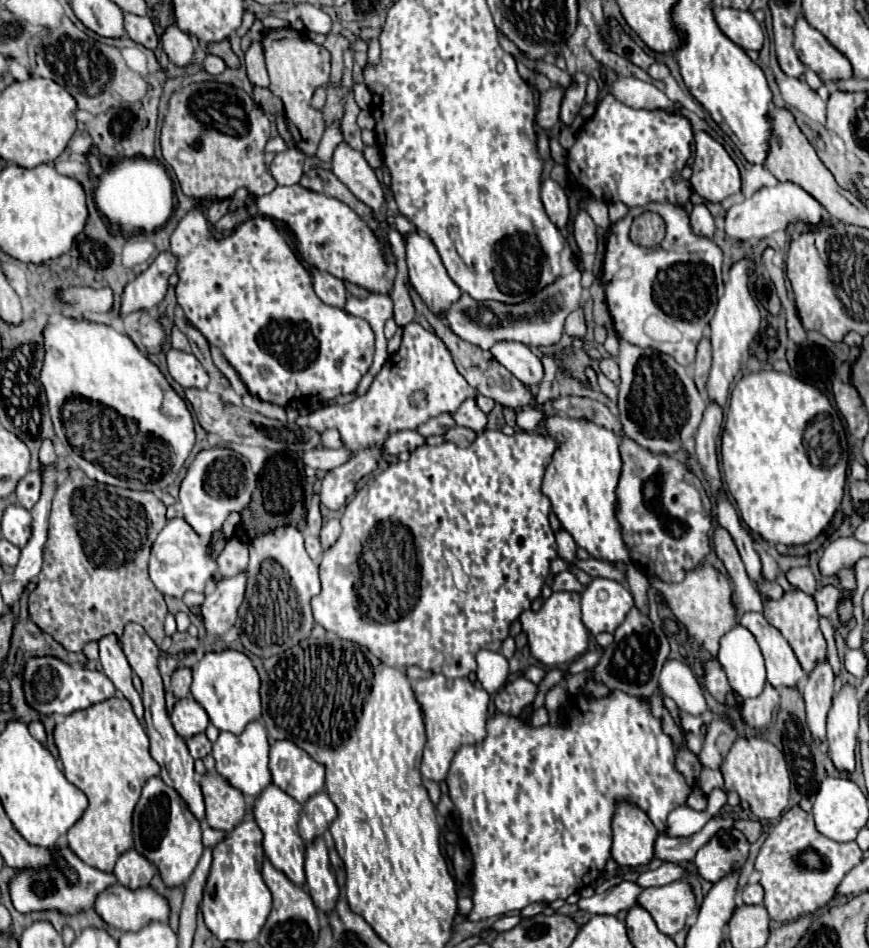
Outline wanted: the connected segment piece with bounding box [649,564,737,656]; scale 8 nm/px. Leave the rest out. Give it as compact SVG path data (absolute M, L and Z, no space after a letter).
M703 564L697 566L695 570L689 570L685 580L679 584L669 584L655 576L649 578L649 584L663 596L667 606L673 610L677 622L685 626L687 634L691 634L695 642L699 642L711 656L715 656L719 650L719 638L737 624L737 614L731 604L729 578L723 576L719 570L715 570L713 566Z

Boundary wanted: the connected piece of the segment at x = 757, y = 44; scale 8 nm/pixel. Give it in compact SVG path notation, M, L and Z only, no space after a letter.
M715 6L713 14L715 14L715 20L717 20L721 32L731 42L741 46L743 50L761 50L761 46L763 46L761 26L753 18L751 12Z

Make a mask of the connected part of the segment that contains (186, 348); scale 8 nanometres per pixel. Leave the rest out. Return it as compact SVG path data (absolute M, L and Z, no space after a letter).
M173 326L173 334L171 334L171 346L175 350L183 350L183 352L191 352L191 346L187 342L187 338Z

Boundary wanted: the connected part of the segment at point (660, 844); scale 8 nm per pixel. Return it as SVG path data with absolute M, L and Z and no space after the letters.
M713 816L697 834L687 836L687 838L675 838L661 834L655 842L655 858L667 860L667 862L683 862L683 860L693 860L697 850L701 850L721 828L732 828L734 821L731 819Z

